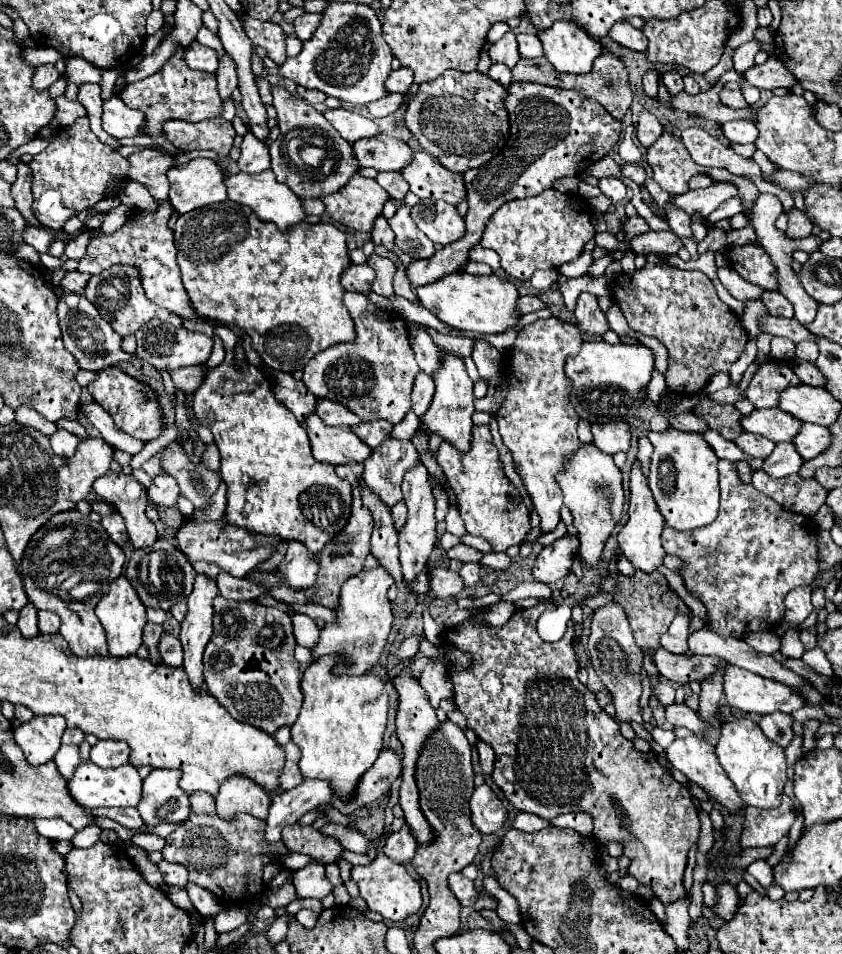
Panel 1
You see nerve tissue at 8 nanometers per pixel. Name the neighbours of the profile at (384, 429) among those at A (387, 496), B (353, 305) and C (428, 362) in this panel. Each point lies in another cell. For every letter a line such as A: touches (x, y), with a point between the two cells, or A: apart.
A: touches (381, 442)
B: touches (378, 419)
C: apart

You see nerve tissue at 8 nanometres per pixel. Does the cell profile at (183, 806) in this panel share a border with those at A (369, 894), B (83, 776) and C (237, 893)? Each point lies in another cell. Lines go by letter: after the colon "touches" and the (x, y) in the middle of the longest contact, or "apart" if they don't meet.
A: apart
B: touches (140, 793)
C: touches (189, 806)

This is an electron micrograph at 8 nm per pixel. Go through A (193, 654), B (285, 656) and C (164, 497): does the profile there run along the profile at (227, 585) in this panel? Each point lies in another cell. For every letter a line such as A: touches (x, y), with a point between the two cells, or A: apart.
A: touches (217, 586)
B: touches (235, 601)
C: apart

